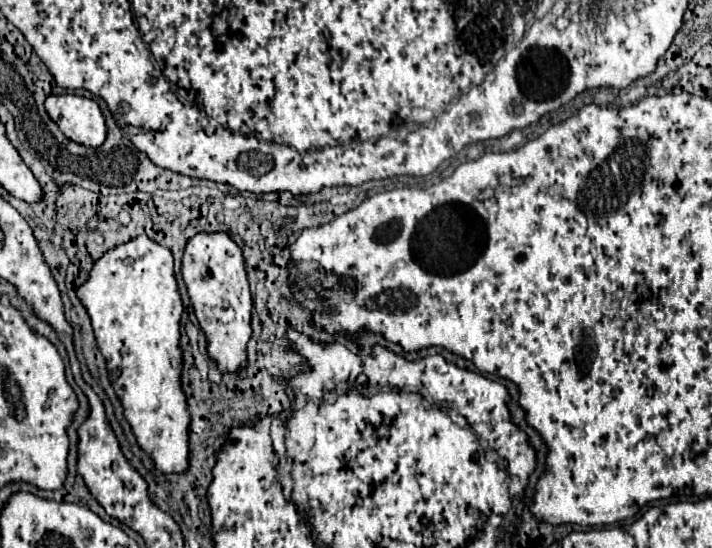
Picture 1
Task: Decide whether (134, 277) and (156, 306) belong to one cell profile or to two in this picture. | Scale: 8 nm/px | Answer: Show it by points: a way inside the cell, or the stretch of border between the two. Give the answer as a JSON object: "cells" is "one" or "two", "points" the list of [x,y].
{"cells":"one","points":[[140,293]]}

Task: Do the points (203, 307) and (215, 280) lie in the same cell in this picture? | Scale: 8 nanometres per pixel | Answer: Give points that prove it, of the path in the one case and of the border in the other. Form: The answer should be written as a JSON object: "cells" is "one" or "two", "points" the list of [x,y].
{"cells":"one","points":[[200,294]]}

